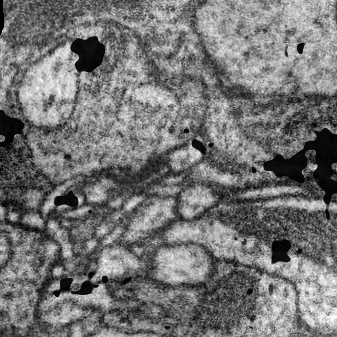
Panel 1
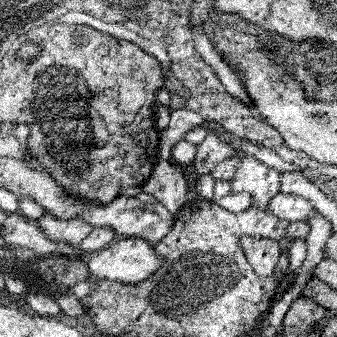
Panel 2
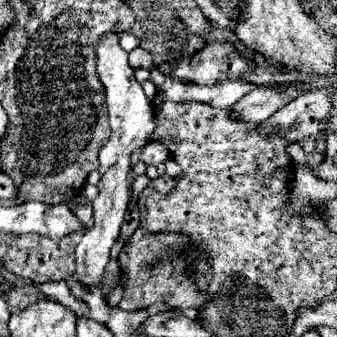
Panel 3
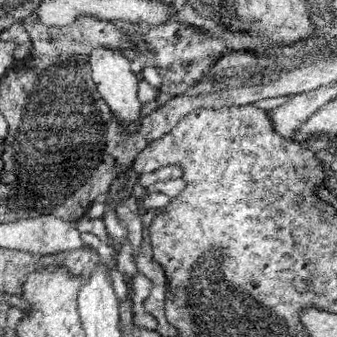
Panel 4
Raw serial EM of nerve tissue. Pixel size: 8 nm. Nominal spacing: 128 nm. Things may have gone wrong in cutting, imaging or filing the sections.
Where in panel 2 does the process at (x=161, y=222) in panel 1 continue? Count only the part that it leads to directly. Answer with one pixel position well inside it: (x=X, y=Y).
(x=169, y=187)

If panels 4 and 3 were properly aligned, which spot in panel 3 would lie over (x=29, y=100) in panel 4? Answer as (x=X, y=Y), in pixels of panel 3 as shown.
(x=23, y=70)

